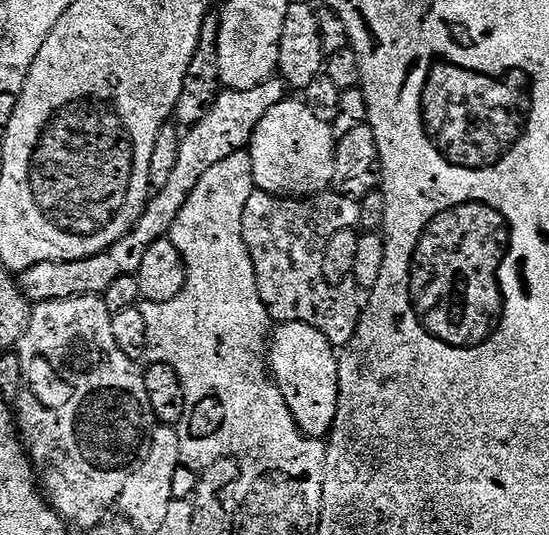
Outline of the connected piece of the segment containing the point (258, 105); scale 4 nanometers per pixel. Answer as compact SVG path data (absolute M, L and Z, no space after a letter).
M279 76L258 84L258 88L221 89L210 112L206 112L206 116L202 116L196 126L187 127L186 133L180 139L178 162L170 172L170 180L166 180L166 186L149 197L147 206L128 233L104 251L89 258L73 262L43 262L24 270L18 276L20 293L32 304L81 298L87 294L103 296L106 288L114 284L114 280L122 280L122 276L139 275L146 260L146 252L150 252L152 246L171 235L174 220L178 220L178 212L182 212L190 192L198 188L198 180L202 180L202 176L206 176L206 172L210 172L214 164L222 164L226 156L234 156L234 152L248 149L262 116L266 116L266 112L274 108L274 104L285 101L284 90L286 91L286 83Z

